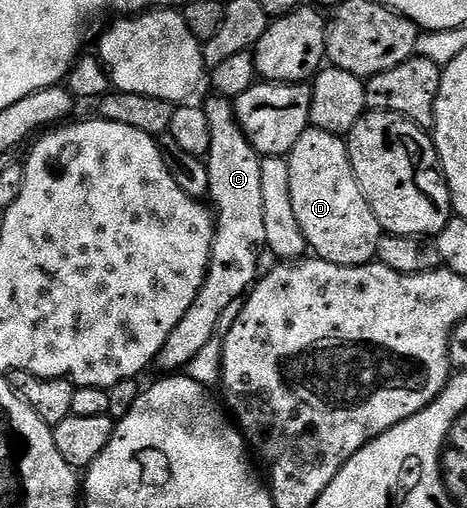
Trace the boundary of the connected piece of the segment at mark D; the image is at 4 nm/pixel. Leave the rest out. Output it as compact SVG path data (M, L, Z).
M310 127L302 139L294 143L287 158L290 167L290 199L294 203L294 215L298 215L298 227L302 227L302 235L306 235L308 240L309 250L319 260L339 265L367 265L375 262L382 230L370 203L362 195L362 187L358 187L345 138Z

